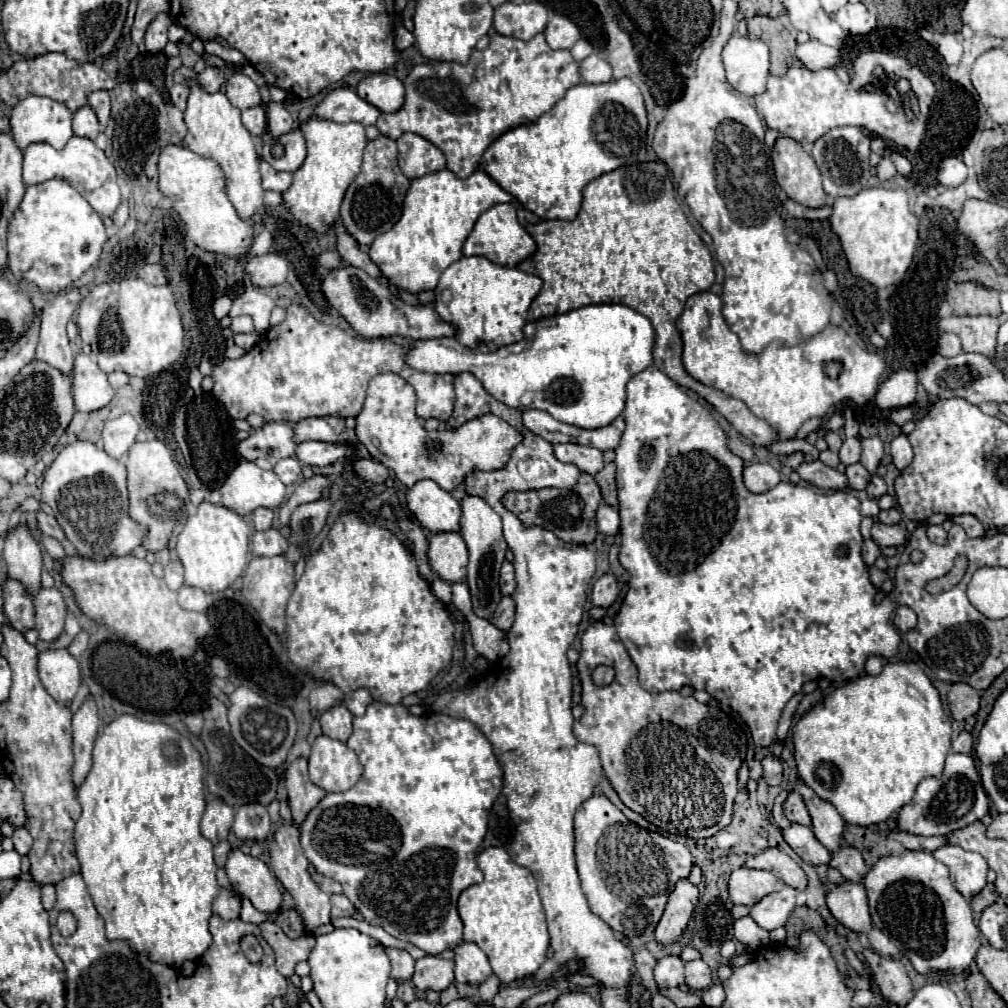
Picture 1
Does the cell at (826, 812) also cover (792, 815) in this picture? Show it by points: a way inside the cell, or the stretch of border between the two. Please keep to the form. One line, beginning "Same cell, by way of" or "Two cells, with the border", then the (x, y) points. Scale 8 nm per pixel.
Two cells, with the border (794, 787), (801, 794), (809, 809), (812, 820), (811, 827)

